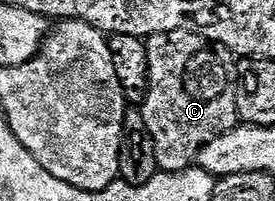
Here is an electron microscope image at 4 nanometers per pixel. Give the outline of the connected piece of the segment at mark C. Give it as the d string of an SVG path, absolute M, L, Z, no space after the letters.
M185 30L147 39L148 95L142 103L144 123L154 140L158 171L182 174L193 169L201 152L218 136L236 129L237 57L222 44L207 42Z

